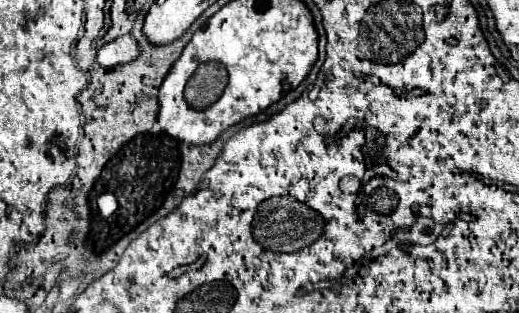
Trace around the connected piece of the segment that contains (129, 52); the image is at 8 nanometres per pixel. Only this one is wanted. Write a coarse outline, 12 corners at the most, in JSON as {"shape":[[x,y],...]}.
{"shape":[[130,34],[104,44],[98,62],[116,66],[138,56]]}

